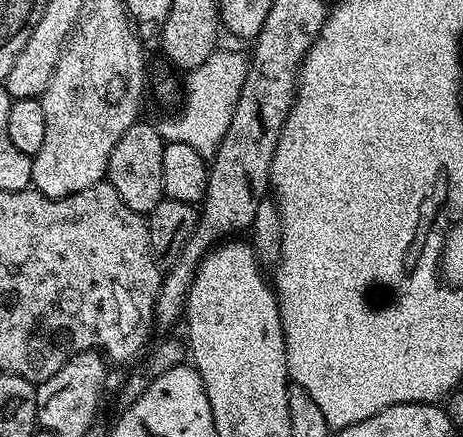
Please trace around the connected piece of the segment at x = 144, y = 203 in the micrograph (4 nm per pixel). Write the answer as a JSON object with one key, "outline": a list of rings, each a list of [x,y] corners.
{"outline":[[[138,120],[119,136],[119,144],[109,157],[107,181],[119,192],[119,200],[127,204],[137,214],[147,216],[159,204],[164,195],[163,186],[163,150],[166,141],[161,137],[156,125],[151,121]]]}

